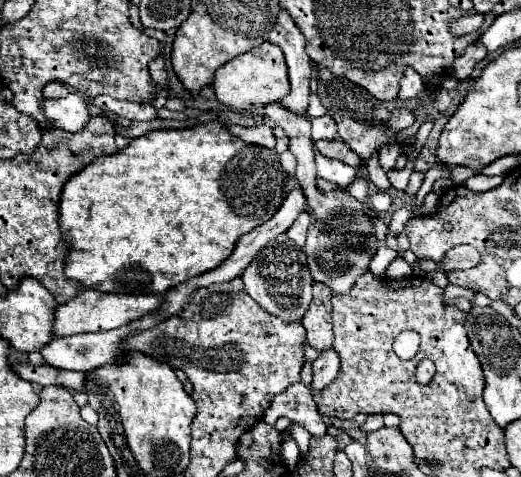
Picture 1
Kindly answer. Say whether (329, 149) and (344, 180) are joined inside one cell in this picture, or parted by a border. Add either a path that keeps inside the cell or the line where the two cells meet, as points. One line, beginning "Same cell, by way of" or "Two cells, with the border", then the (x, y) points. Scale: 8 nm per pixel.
Two cells, with the border (315, 151), (323, 154), (323, 157), (340, 160), (340, 162), (344, 162), (344, 164), (357, 169)

